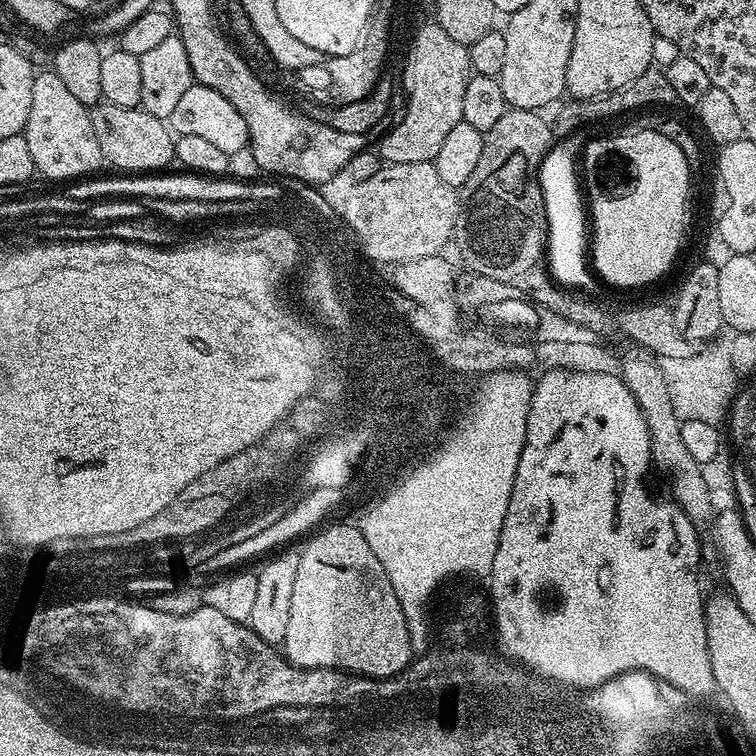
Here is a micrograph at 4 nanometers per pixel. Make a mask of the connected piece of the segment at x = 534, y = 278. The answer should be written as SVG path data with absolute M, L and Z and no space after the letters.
M509 108L498 118L495 126L484 133L482 155L478 157L478 166L474 166L474 174L466 178L464 185L458 190L456 201L456 226L454 229L454 248L460 251L469 273L485 276L494 282L507 284L521 296L528 296L535 303L555 308L561 313L571 316L573 320L583 321L590 325L590 333L596 328L604 328L604 324L614 324L610 311L596 306L592 294L562 294L546 278L548 264L548 219L542 210L531 212L528 204L543 205L544 195L540 189L540 164L554 143L553 125L543 120L539 111L530 108Z

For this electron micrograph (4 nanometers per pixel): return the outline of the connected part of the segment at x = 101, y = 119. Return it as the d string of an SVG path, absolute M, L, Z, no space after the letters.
M107 102L91 105L92 125L94 126L94 138L98 138L98 150L102 150L102 161L108 164L120 174L156 174L167 169L168 163L173 163L176 146L173 133L165 121L154 118L154 114L144 111L143 108L127 108L126 106L114 106Z

